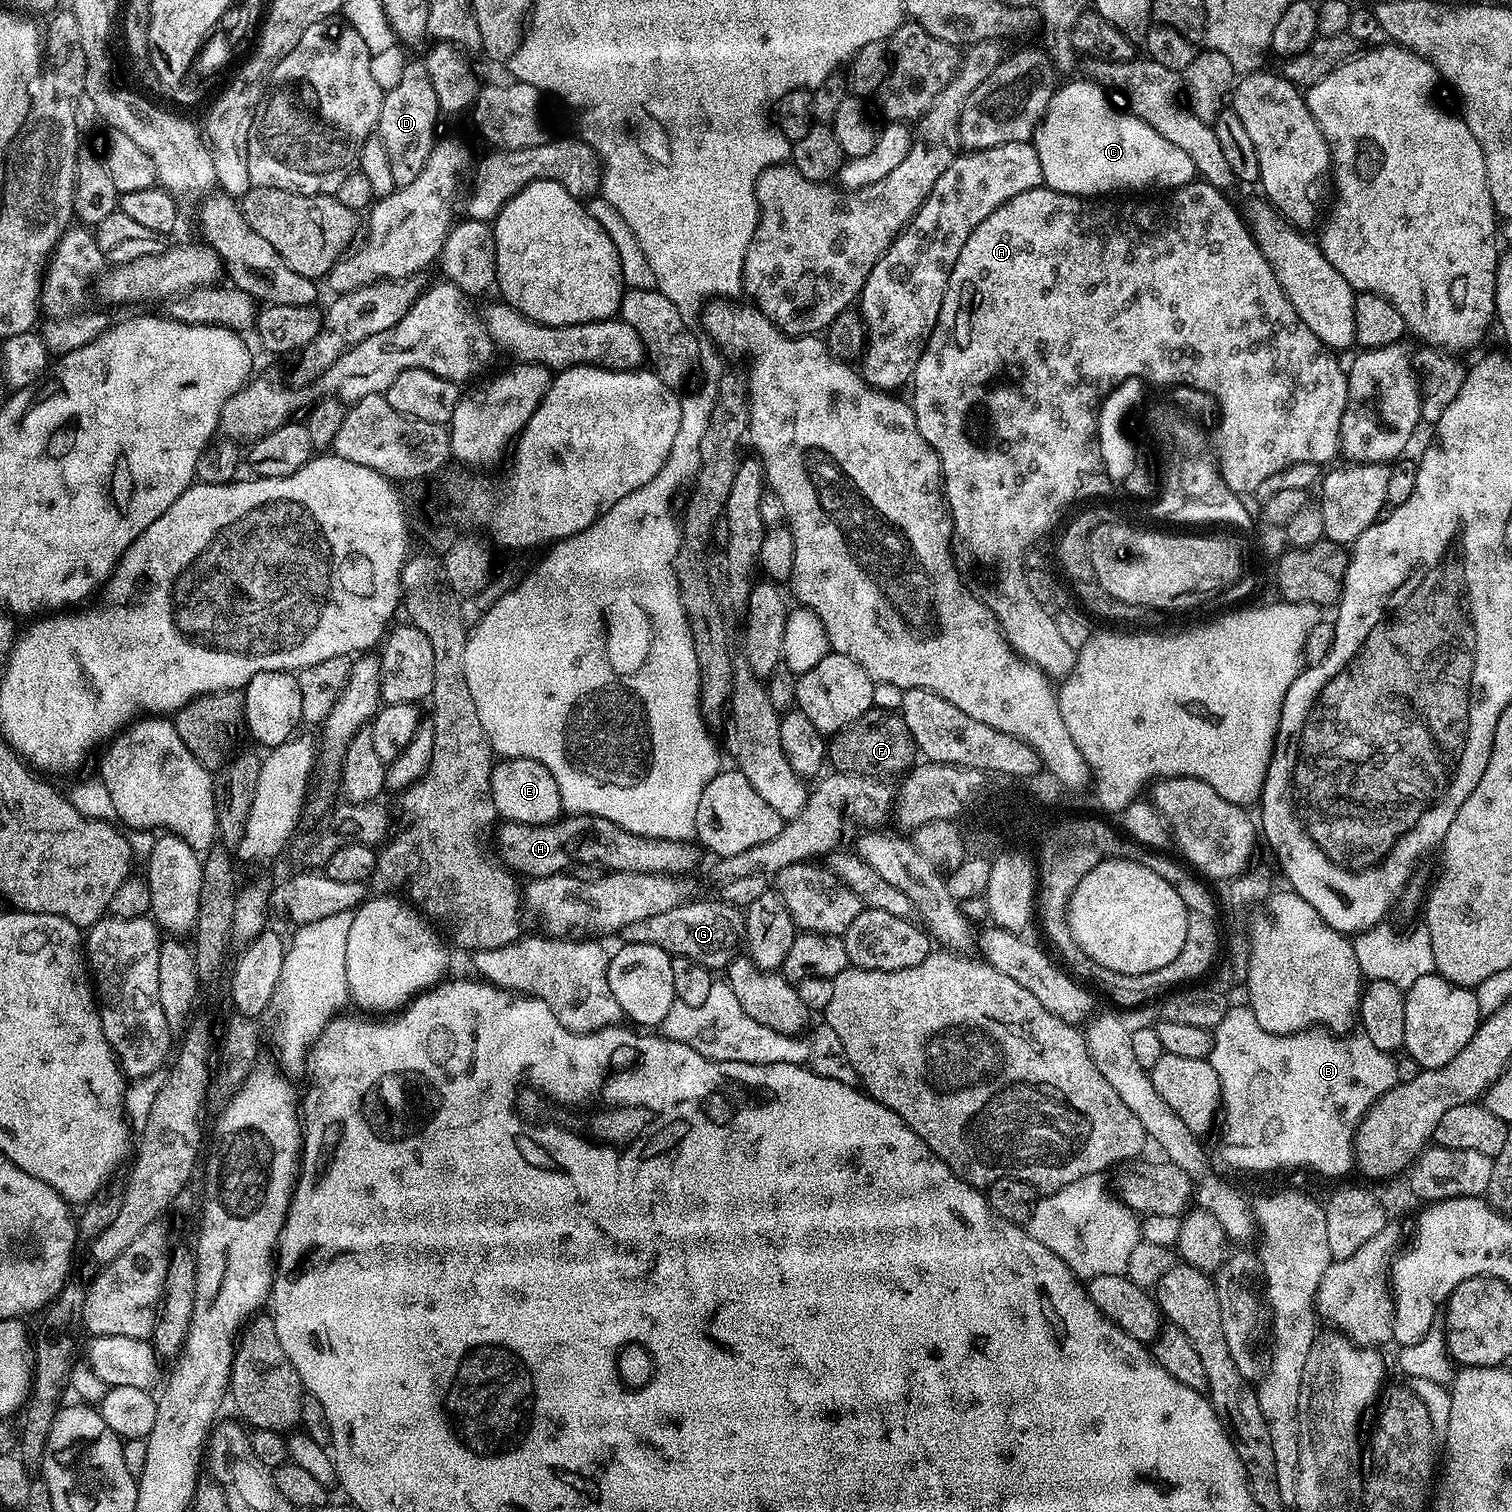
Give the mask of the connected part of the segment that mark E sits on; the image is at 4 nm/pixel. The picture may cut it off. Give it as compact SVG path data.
M521 756L500 758L493 763L488 781L492 791L492 807L501 821L513 824L549 824L552 820L561 819L558 783L554 782L554 775L546 770L546 766Z

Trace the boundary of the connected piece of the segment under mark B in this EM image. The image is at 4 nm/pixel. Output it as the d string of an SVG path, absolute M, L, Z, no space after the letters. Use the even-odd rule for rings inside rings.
M1229 1007L1226 1018L1212 1032L1212 1055L1210 1063L1212 1069L1218 1074L1222 1089L1222 1124L1224 1120L1224 1140L1228 1143L1228 1164L1232 1168L1241 1168L1244 1172L1272 1172L1275 1168L1313 1168L1320 1176L1344 1176L1348 1171L1353 1171L1354 1157L1352 1155L1352 1139L1355 1136L1360 1119L1368 1112L1370 1106L1378 1097L1400 1083L1402 1073L1396 1065L1395 1055L1383 1052L1370 1042L1365 1034L1350 1036L1344 1034L1337 1038L1324 1026L1313 1026L1302 1032L1292 1034L1272 1034L1258 1026L1258 1018L1254 1018L1251 1007Z

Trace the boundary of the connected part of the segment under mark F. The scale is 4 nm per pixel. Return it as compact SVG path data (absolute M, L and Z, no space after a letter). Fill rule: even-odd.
M875 706L850 726L835 733L828 744L828 760L835 771L852 772L855 776L869 778L899 777L913 767L917 756L916 743L905 720L891 709Z

